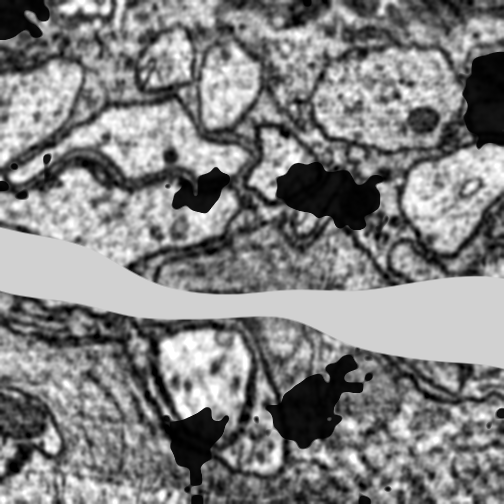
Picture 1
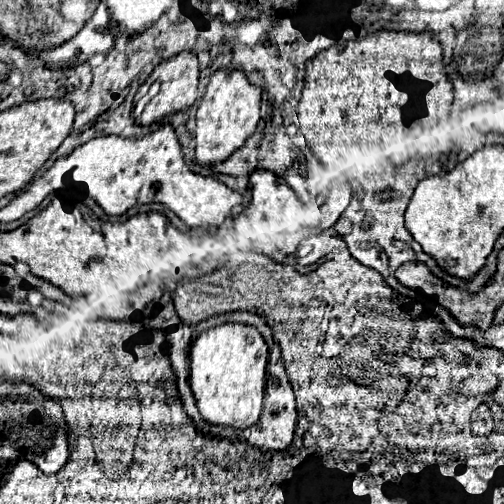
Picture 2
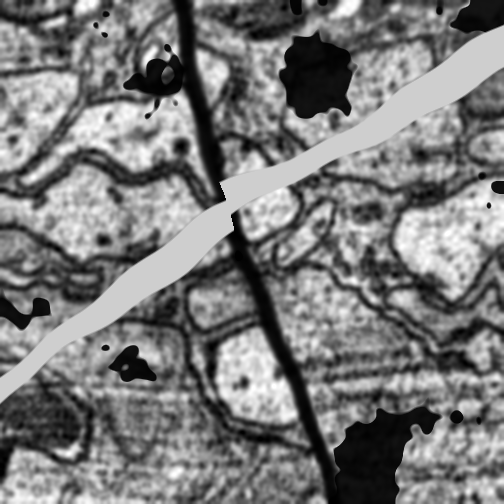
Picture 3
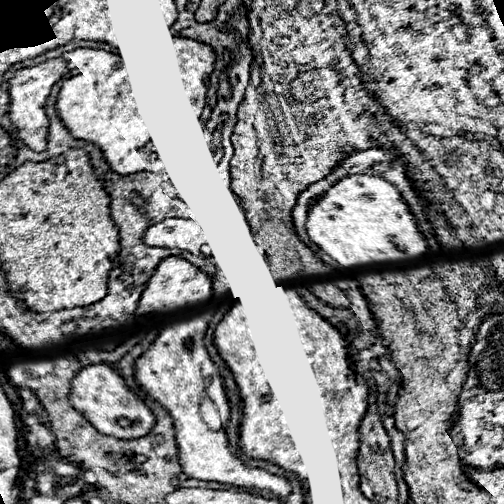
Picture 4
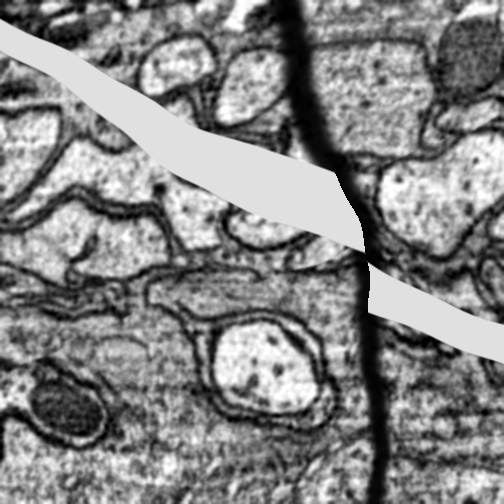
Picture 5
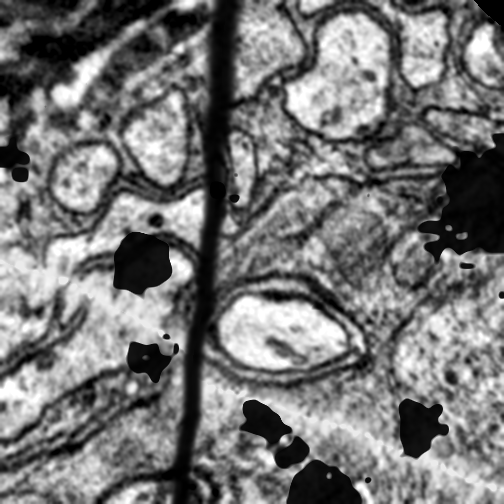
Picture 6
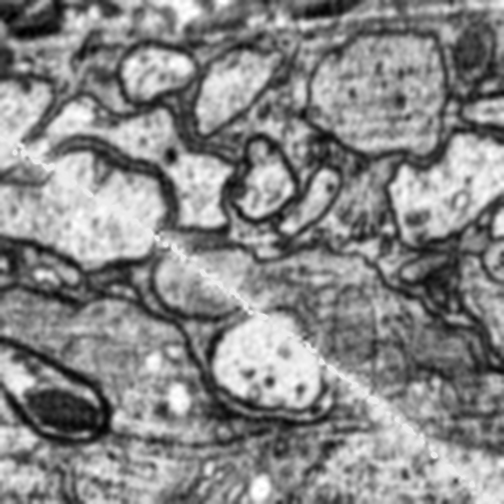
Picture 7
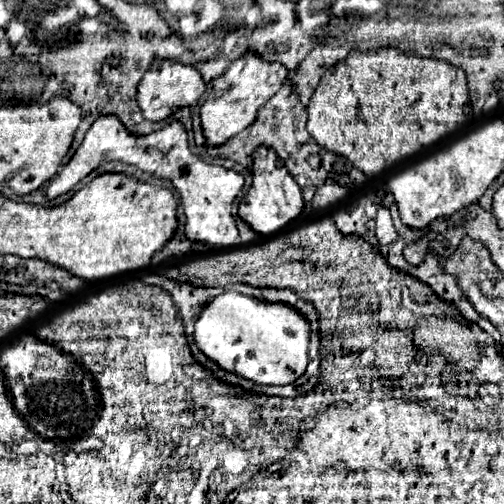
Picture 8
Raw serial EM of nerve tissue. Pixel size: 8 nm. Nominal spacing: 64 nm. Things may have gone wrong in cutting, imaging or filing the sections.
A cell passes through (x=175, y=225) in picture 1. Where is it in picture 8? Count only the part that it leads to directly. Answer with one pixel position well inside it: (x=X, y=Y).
(x=113, y=224)

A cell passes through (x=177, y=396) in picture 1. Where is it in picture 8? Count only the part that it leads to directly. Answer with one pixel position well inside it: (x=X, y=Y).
(x=266, y=343)

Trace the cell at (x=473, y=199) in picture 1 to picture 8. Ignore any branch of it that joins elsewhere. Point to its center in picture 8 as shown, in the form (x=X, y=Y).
(x=445, y=172)

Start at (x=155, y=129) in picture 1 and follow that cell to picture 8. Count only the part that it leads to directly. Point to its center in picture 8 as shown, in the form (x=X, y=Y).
(x=206, y=191)

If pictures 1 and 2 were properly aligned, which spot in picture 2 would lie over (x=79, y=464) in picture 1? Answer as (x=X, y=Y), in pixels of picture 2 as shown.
(x=77, y=479)

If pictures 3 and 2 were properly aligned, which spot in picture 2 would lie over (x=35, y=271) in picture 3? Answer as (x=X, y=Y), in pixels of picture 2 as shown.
(x=25, y=296)

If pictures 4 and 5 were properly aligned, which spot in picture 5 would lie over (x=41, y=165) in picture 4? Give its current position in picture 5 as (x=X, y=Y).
(x=423, y=114)

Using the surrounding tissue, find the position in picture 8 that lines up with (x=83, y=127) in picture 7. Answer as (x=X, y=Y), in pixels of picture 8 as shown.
(x=107, y=154)

